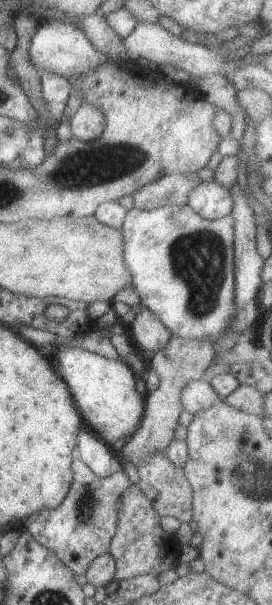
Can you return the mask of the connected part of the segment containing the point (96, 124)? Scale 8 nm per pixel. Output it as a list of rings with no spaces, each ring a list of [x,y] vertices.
[[[80,104],[71,117],[71,135],[80,141],[97,140],[104,131],[104,115],[94,105]]]

